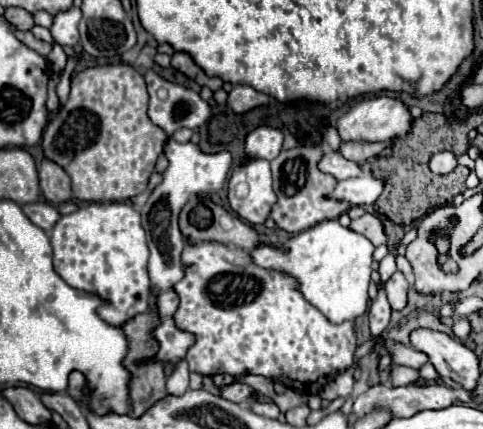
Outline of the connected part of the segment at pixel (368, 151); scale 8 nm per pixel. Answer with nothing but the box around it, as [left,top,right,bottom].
[340,139,392,165]

